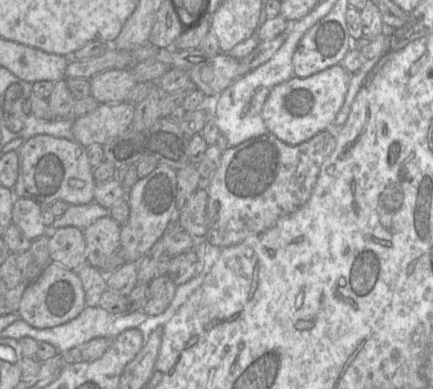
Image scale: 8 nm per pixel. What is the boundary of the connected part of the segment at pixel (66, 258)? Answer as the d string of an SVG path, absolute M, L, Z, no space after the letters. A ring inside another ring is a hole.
M76 227L55 228L52 236L49 237L48 251L51 262L56 262L70 270L89 264L83 230Z

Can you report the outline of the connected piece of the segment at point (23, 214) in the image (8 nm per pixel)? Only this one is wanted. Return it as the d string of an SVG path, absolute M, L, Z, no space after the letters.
M16 198L12 209L12 223L30 240L44 235L46 225L39 203L28 198Z

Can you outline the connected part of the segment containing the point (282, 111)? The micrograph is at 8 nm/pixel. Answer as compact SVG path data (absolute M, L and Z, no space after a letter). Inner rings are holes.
M336 64L306 78L294 76L274 86L262 107L268 132L284 143L297 145L329 129L344 104L351 75Z

